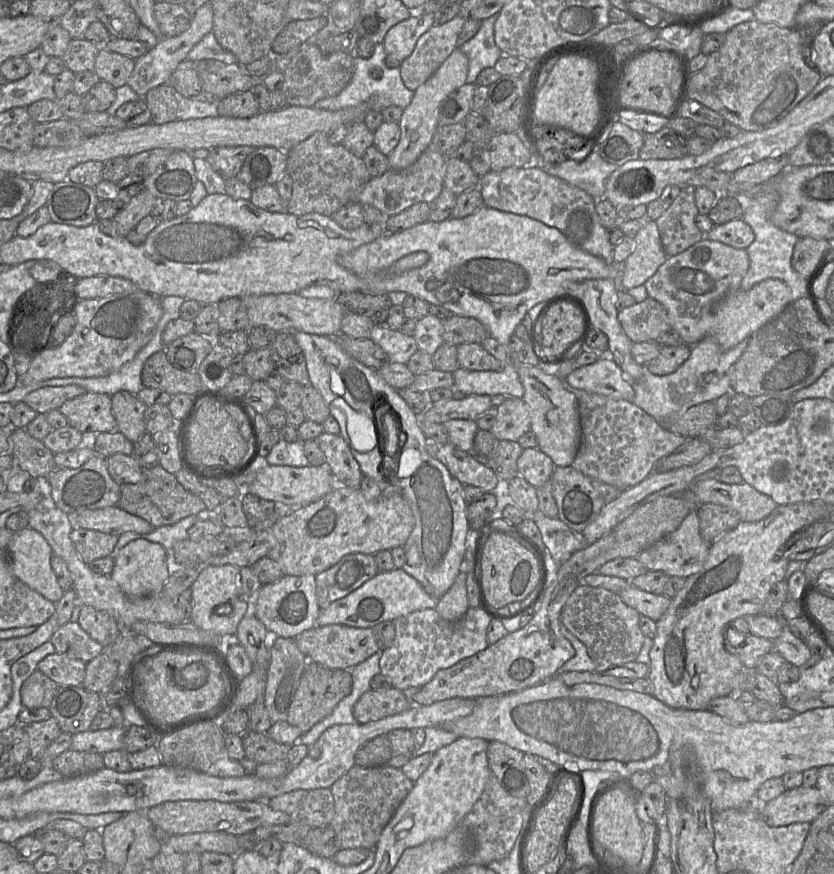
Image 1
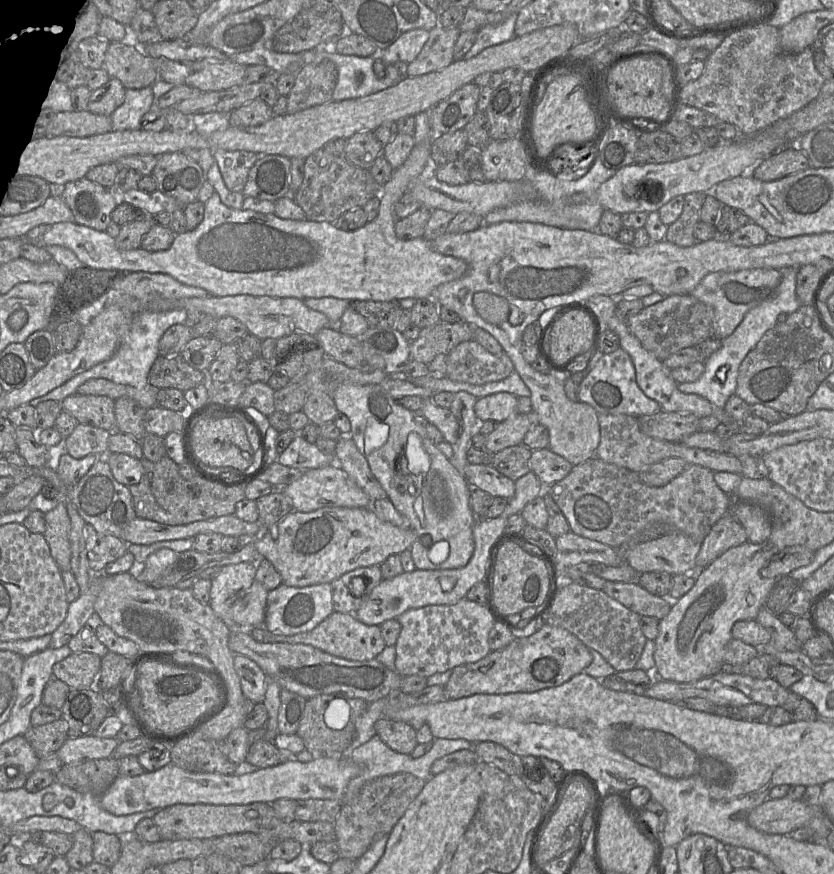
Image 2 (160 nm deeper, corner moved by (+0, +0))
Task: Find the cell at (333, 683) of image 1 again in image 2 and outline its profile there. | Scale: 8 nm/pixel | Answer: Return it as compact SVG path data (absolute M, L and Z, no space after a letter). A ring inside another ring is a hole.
M323 694L308 698L305 703L303 716L300 720L296 735L304 742L305 748L313 754L313 757L346 757L351 759L351 746L355 738L355 723L357 718L365 713L368 703L359 698L346 698L350 706L350 720L345 728L333 730L327 726L324 720L324 713L330 704L336 698L345 697L343 695Z

